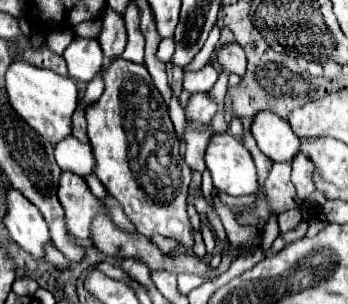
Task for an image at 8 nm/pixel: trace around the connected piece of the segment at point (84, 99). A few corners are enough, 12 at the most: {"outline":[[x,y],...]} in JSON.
{"outline":[[102,75],[88,83],[86,93],[79,101],[96,101],[104,91]]}

